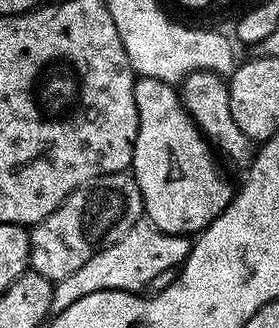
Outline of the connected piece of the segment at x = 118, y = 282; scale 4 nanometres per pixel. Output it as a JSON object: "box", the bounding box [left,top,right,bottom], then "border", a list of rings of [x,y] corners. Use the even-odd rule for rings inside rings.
{"box":[52,222,190,312],"border":[[[147,222],[130,226],[130,230],[126,230],[126,234],[118,238],[118,242],[96,249],[90,262],[84,263],[79,270],[74,270],[74,274],[59,280],[52,289],[52,312],[66,310],[66,306],[74,306],[78,298],[86,298],[86,294],[94,294],[98,290],[143,293],[147,289],[144,287],[154,283],[163,272],[171,273],[179,269],[188,257],[189,247],[190,240],[187,236],[166,234]]]}

